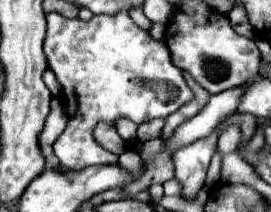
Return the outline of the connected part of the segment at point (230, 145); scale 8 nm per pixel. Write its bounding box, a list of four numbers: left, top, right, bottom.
[218,126,240,152]

